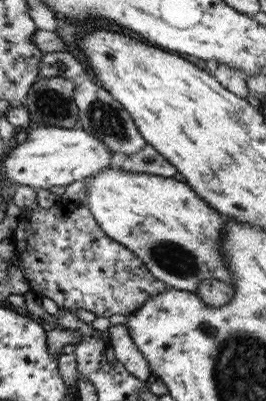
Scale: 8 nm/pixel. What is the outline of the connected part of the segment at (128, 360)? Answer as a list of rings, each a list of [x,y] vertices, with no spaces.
[[[124,324],[111,325],[107,329],[108,343],[113,347],[115,361],[119,361],[129,375],[146,381],[151,375],[146,358],[133,344],[128,328]]]

